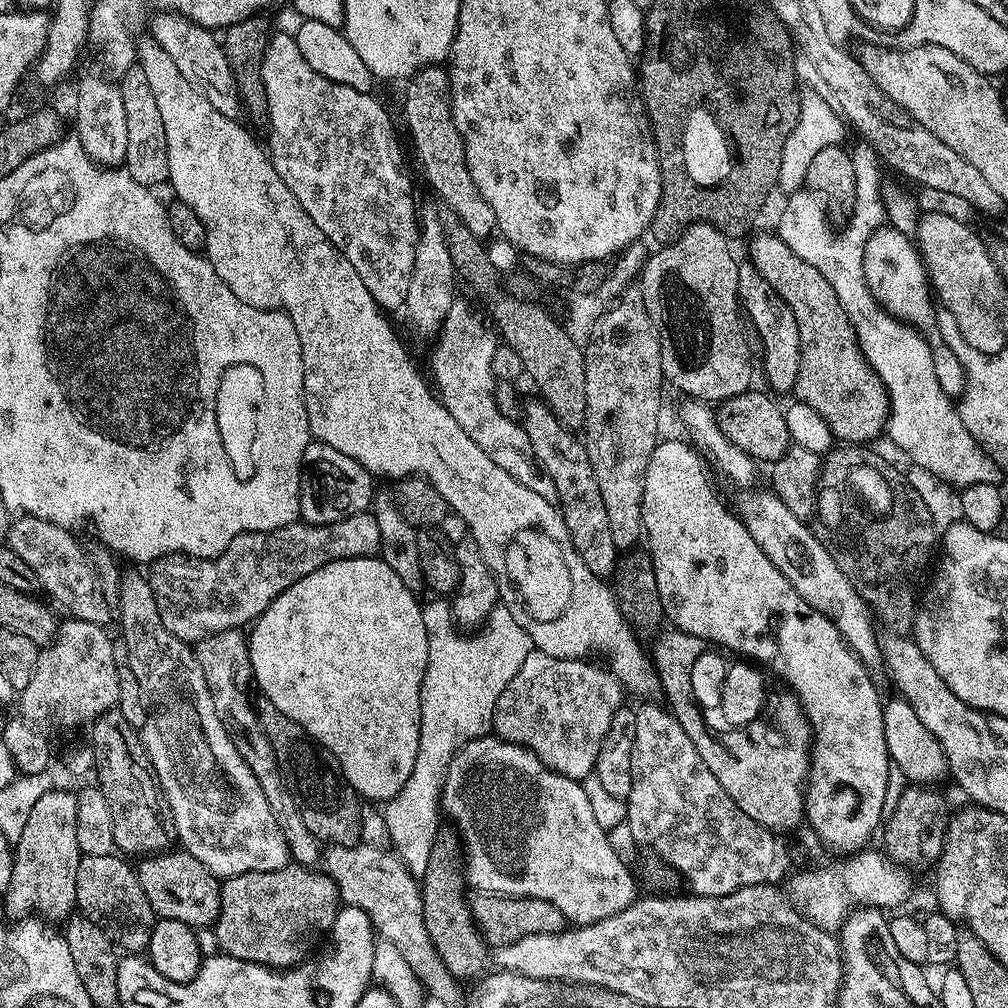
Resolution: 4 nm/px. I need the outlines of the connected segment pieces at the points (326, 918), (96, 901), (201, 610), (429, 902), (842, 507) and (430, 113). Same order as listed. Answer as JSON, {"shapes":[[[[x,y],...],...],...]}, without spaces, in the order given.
{"shapes":[[[[289,864],[282,870],[248,871],[227,877],[220,886],[219,916],[214,925],[217,947],[227,956],[283,970],[307,959],[310,948],[333,926],[340,909],[340,892],[326,872]]],[[[116,854],[81,855],[76,883],[76,908],[81,915],[107,932],[121,949],[124,947],[123,951],[128,954],[140,954],[147,949],[152,925],[158,919],[142,890],[142,882],[138,882],[135,867]]],[[[367,511],[333,524],[297,522],[269,532],[243,532],[214,560],[175,552],[153,560],[147,578],[152,583],[154,602],[158,602],[162,626],[166,626],[174,638],[192,646],[211,633],[251,625],[282,590],[294,586],[298,578],[314,574],[318,566],[342,558],[375,556],[379,551],[378,522],[373,513]]],[[[444,826],[436,834],[434,850],[430,850],[430,863],[420,884],[420,897],[426,934],[430,934],[430,942],[434,942],[434,950],[438,950],[438,958],[442,958],[448,973],[461,982],[471,981],[485,971],[486,949],[486,941],[476,926],[469,897],[464,897],[464,892],[466,877],[462,863],[462,842],[451,827]]],[[[840,446],[823,457],[820,466],[820,486],[816,493],[814,531],[824,549],[834,558],[838,570],[867,602],[870,612],[892,634],[911,633],[918,607],[916,579],[929,564],[938,544],[938,529],[926,505],[908,484],[907,479],[895,480],[876,464],[864,464],[865,449],[860,446]]],[[[428,65],[409,77],[404,87],[404,116],[408,132],[431,188],[442,200],[440,202],[451,209],[472,234],[483,240],[491,237],[496,230],[494,210],[478,192],[466,166],[464,143],[453,122],[447,69],[441,65]]]]}

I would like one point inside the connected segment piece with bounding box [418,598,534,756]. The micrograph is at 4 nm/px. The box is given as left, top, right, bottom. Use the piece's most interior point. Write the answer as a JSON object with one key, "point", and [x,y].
{"point":[465,675]}

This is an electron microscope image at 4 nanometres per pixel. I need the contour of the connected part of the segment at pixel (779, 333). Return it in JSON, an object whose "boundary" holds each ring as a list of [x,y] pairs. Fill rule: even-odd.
{"boundary":[[[748,262],[740,264],[738,290],[740,291],[738,299],[742,305],[743,315],[750,328],[750,323],[752,323],[757,338],[764,343],[764,376],[768,379],[769,386],[767,385],[767,387],[773,393],[791,393],[796,387],[798,378],[800,335],[798,334],[798,322],[794,322],[794,314],[790,310],[790,306],[786,306],[786,302],[780,300],[770,285],[760,277],[758,270]]]}

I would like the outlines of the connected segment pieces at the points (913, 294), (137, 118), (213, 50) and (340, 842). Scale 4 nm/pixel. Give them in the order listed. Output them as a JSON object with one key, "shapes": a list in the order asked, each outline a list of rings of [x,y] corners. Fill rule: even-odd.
{"shapes":[[[[885,226],[871,235],[863,255],[863,273],[874,298],[885,310],[899,320],[924,333],[930,350],[940,348],[945,340],[936,332],[936,304],[932,297],[927,267],[911,237]]],[[[133,66],[119,77],[118,87],[122,94],[122,103],[126,109],[126,158],[123,167],[128,169],[130,178],[142,186],[155,189],[156,184],[162,186],[168,184],[168,151],[166,150],[166,126],[162,126],[162,117],[158,111],[158,106],[154,99],[154,94],[150,90],[150,81],[146,79],[146,74],[142,74],[139,66]]],[[[175,12],[153,15],[150,20],[151,28],[151,39],[156,40],[158,46],[166,50],[166,54],[170,54],[174,66],[182,70],[182,78],[186,78],[186,82],[195,86],[210,102],[210,106],[218,110],[218,114],[226,114],[226,118],[236,120],[241,115],[242,105],[234,74],[230,70],[230,62],[226,62],[223,43],[217,37],[215,40],[212,37],[215,35],[209,29],[202,28],[193,20]]],[[[260,698],[255,701],[256,717],[262,730],[268,735],[270,746],[274,750],[276,767],[280,769],[280,779],[290,790],[294,798],[294,806],[298,806],[298,814],[302,814],[302,822],[306,822],[306,830],[314,834],[316,839],[325,845],[350,846],[361,843],[360,809],[362,798],[350,786],[344,777],[340,764],[323,748],[317,740],[312,739],[294,718],[286,718],[274,702]]]]}

